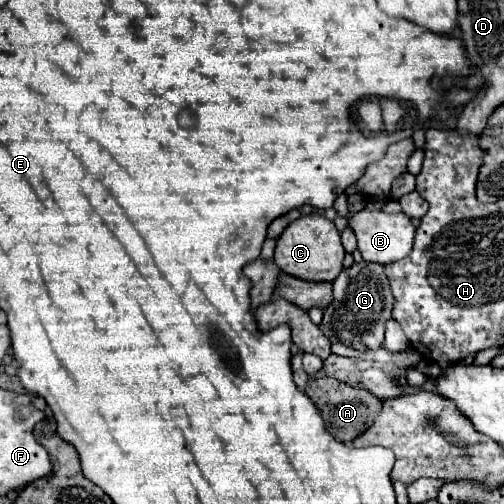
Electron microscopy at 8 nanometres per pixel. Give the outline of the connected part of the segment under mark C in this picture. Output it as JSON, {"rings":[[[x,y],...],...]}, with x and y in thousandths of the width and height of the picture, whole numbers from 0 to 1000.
{"rings":[[[613,425],[577,440],[554,468],[546,492],[546,524],[565,544],[613,560],[661,560],[681,536],[681,512],[685,496],[677,488],[677,468],[665,444],[641,425]]]}

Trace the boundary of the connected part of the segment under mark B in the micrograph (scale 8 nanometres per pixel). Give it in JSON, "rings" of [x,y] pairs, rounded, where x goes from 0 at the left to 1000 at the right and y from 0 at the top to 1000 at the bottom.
{"rings":[[[716,417],[708,425],[700,425],[688,444],[696,448],[708,484],[712,484],[712,500],[720,508],[724,520],[752,520],[752,524],[772,524],[784,516],[804,512],[815,492],[819,492],[819,472],[823,472],[823,448],[819,440],[796,421],[796,425],[768,425],[760,417]]]}

